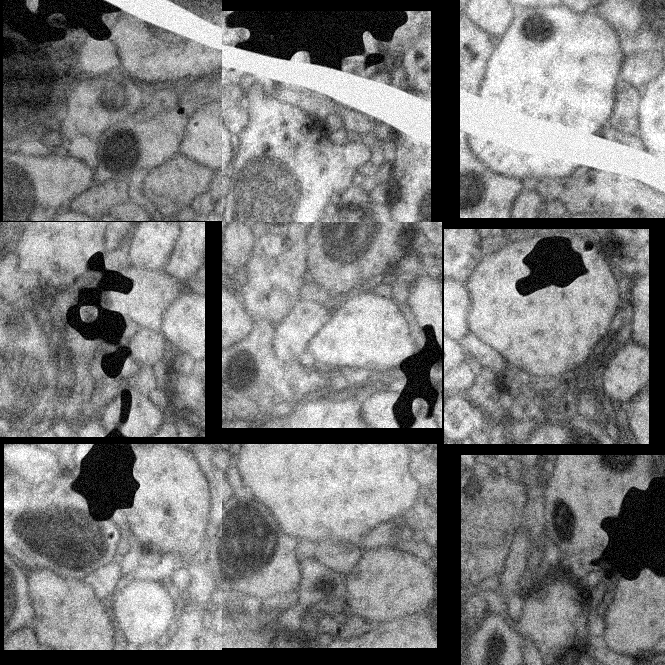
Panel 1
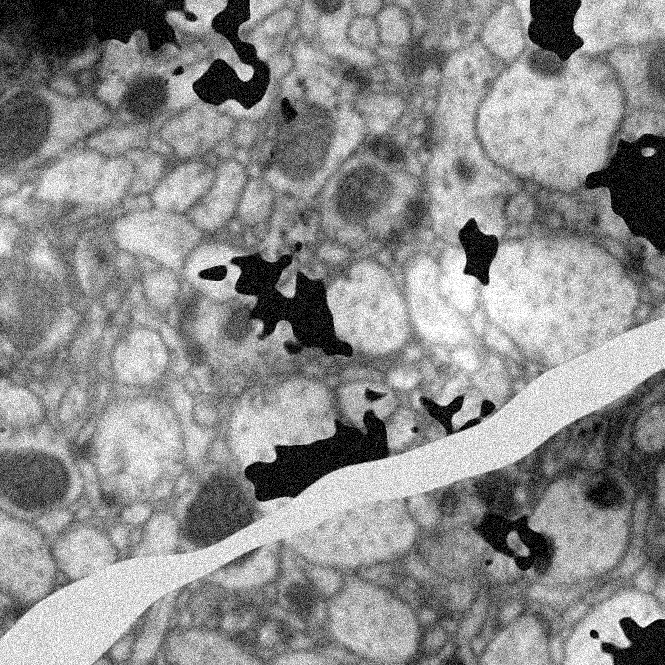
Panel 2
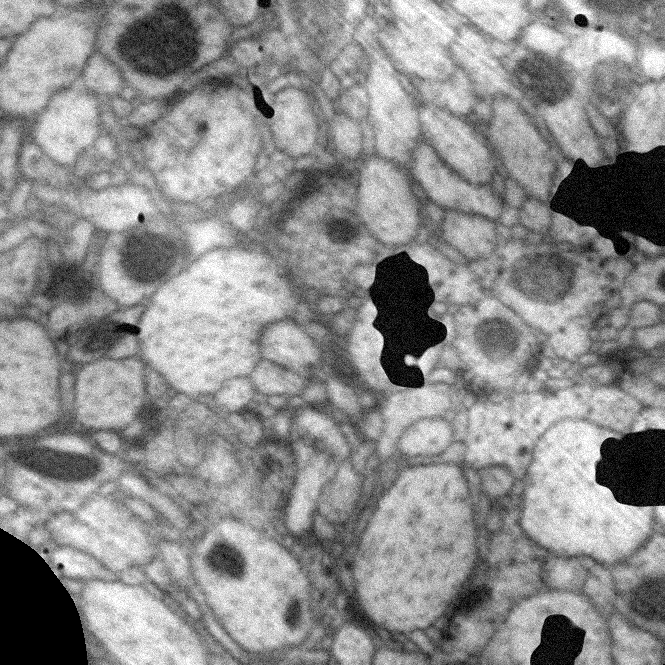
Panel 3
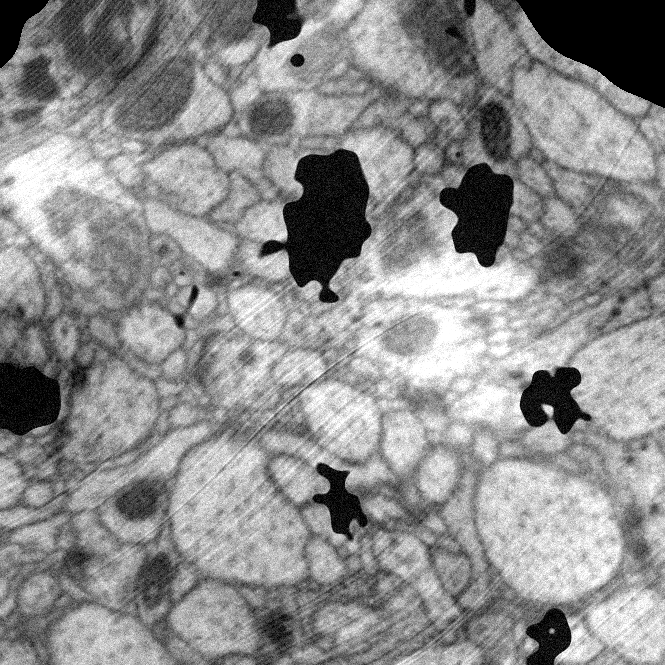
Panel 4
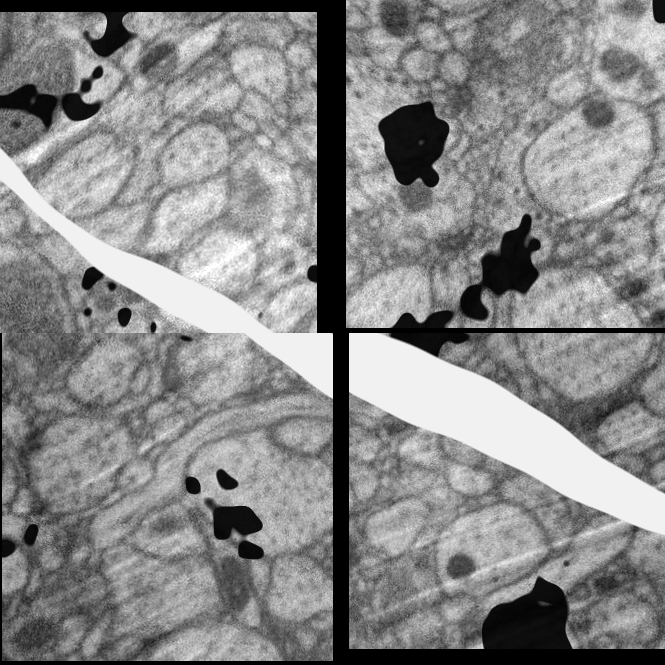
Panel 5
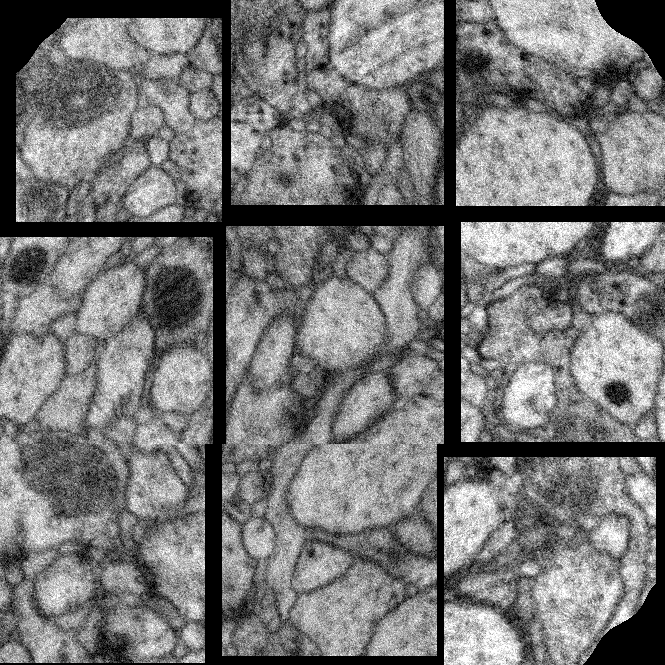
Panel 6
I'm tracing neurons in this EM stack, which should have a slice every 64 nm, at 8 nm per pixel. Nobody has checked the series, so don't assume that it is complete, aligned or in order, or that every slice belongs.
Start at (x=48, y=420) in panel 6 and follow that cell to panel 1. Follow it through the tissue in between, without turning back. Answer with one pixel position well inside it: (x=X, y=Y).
(x=144, y=297)

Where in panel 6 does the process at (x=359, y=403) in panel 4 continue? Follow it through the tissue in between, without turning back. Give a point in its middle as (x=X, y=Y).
(x=346, y=328)

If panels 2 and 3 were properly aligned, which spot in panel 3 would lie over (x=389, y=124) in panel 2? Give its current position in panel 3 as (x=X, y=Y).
(x=559, y=349)

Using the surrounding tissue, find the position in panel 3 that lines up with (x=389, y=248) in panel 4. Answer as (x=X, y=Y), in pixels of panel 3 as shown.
(x=532, y=269)

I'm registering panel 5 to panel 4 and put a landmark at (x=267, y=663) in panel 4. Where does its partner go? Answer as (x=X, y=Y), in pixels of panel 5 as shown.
(x=353, y=596)

